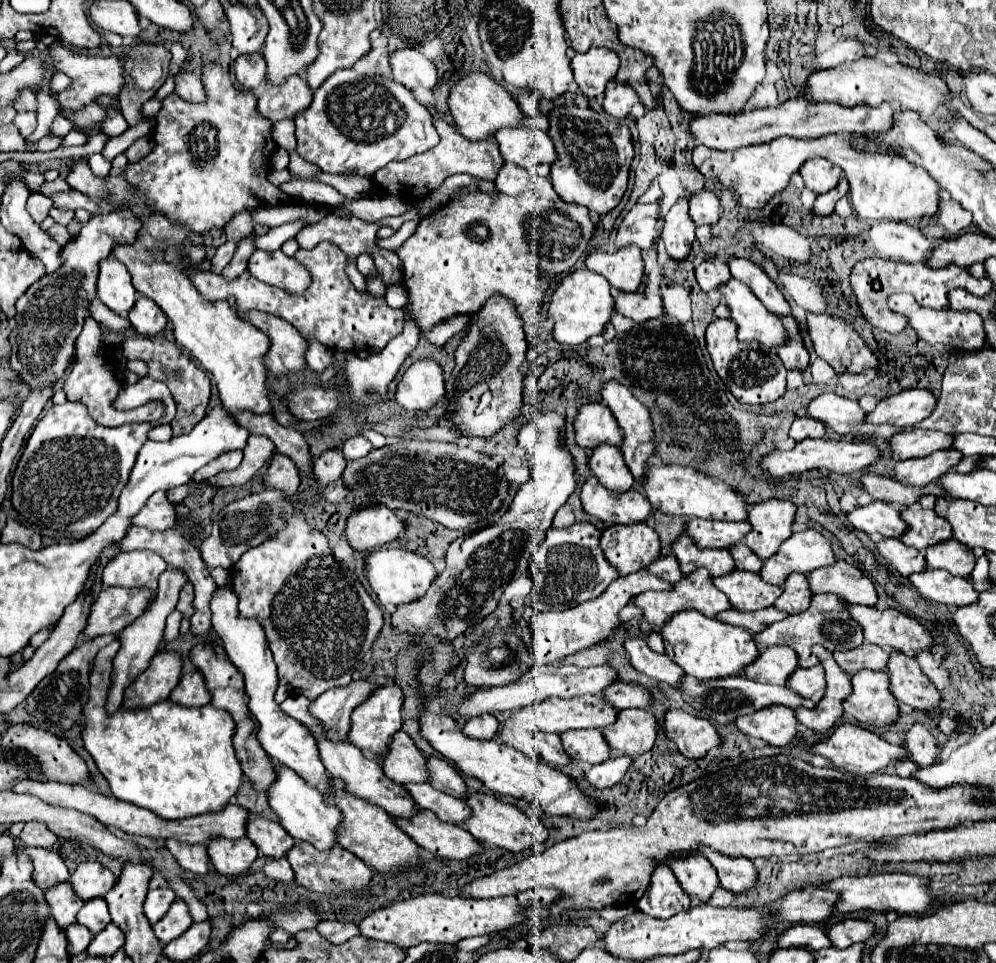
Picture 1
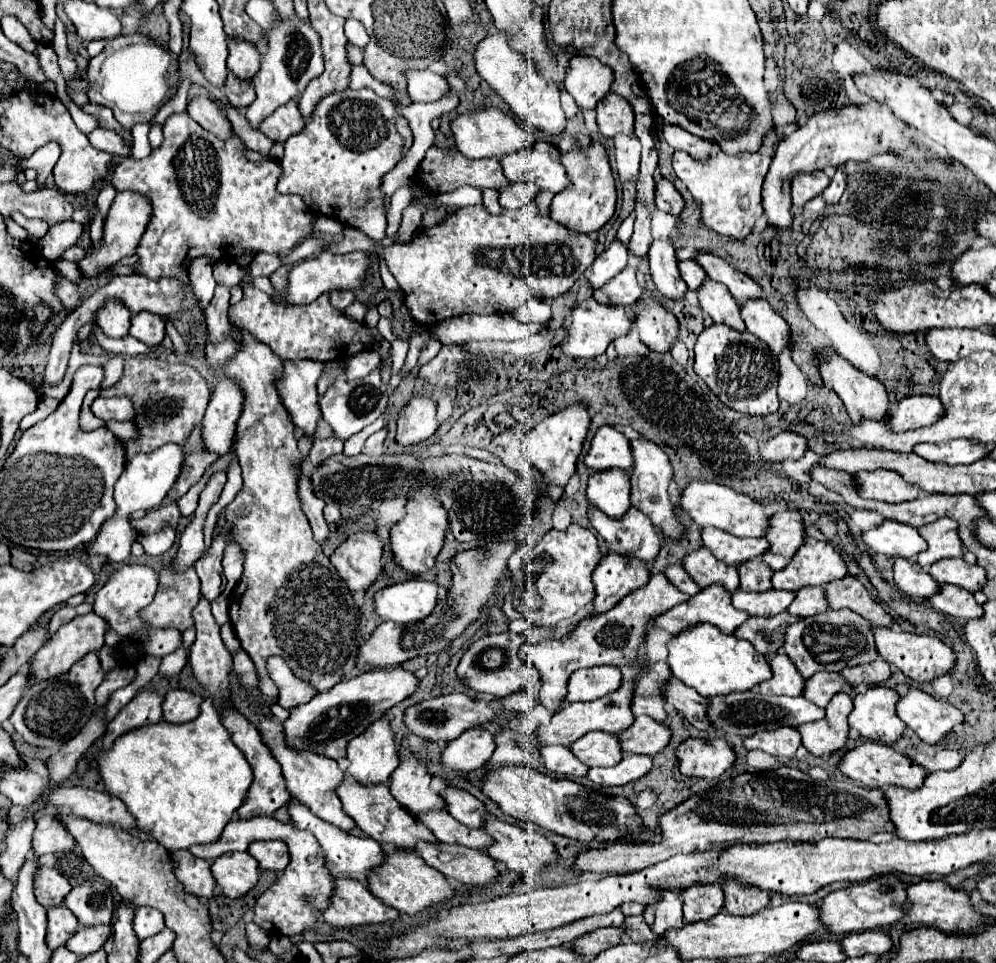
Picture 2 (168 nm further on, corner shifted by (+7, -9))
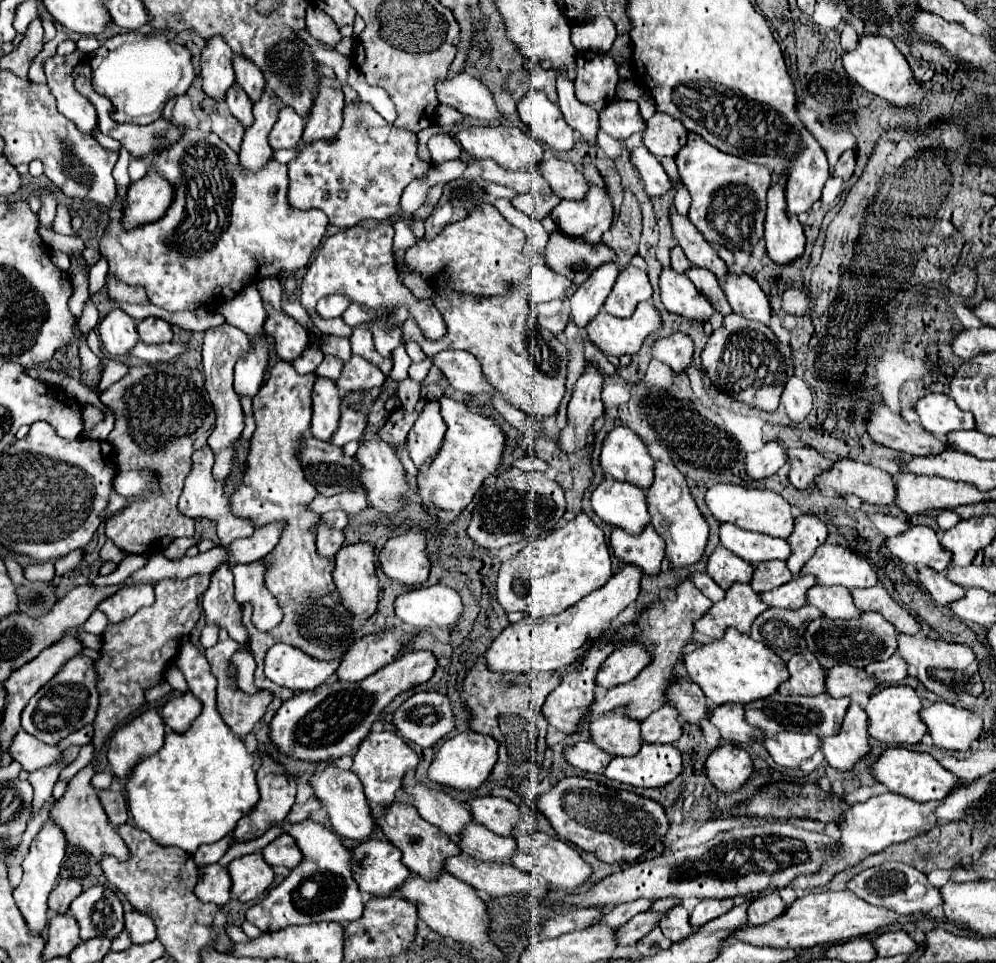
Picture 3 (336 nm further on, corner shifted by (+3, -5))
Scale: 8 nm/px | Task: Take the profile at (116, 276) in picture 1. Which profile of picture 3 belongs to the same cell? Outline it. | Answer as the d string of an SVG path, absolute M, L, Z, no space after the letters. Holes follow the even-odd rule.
M110 310L102 318L98 332L106 352L114 358L128 354L128 350L138 342L136 322L124 310Z

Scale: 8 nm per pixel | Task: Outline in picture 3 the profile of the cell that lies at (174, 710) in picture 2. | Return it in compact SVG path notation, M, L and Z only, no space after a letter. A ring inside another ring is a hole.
M186 692L180 696L172 696L164 704L160 714L170 730L182 734L192 726L192 722L198 718L200 712L202 712L202 702L192 692Z

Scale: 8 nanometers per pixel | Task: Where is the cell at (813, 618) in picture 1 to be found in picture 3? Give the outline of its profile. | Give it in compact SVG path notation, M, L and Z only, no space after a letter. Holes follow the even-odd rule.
M862 612L860 618L854 620L830 620L822 616L806 626L804 640L822 668L832 668L834 664L854 664L856 668L864 668L866 664L886 660L896 652L896 630L876 612Z

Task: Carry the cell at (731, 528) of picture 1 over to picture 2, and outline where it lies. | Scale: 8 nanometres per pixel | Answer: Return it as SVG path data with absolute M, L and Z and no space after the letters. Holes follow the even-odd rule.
M718 528L702 530L704 546L722 562L738 566L750 558L758 558L768 552L770 542L766 538L738 538Z

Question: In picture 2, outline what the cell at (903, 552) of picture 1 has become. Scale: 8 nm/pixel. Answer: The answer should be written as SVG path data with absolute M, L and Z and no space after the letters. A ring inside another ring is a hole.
M894 560L896 586L914 598L928 598L940 592L940 584L912 560Z

